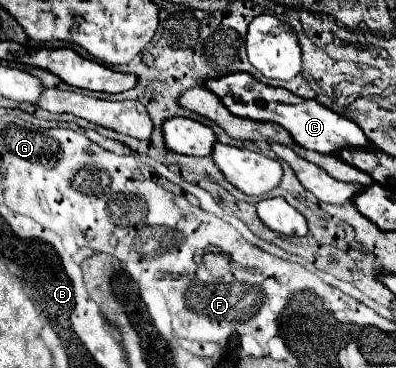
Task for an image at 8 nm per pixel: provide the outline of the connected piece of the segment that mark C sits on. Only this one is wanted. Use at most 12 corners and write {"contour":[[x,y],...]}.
{"contour":[[235,72],[205,80],[231,114],[275,122],[307,150],[373,146],[315,100]]}

